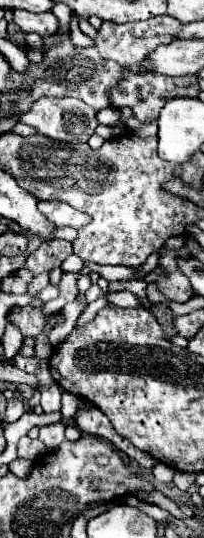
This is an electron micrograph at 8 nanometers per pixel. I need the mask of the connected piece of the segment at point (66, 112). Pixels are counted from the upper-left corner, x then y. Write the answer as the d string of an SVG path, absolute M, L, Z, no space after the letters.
M43 97L33 105L29 113L21 115L19 121L33 125L39 133L51 139L67 143L85 143L99 125L97 111L83 101L71 97Z

